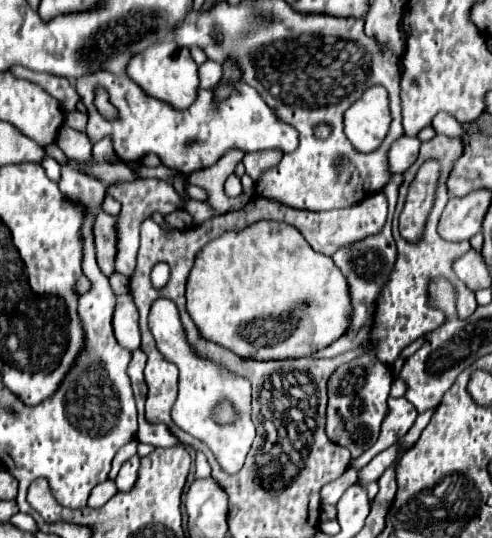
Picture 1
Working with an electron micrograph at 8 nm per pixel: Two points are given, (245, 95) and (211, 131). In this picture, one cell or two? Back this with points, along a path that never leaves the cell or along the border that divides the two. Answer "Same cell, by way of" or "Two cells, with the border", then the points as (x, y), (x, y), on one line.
Same cell, by way of (222, 130)

